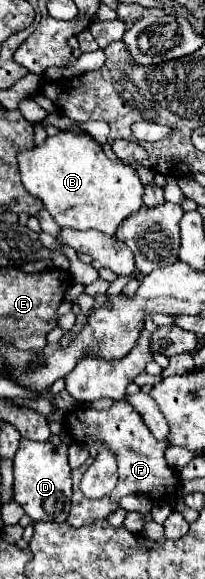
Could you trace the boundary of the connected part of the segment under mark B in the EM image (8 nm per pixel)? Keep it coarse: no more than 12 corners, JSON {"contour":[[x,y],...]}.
{"contour":[[87,132],[19,152],[61,228],[115,234],[143,206],[131,164]]}

